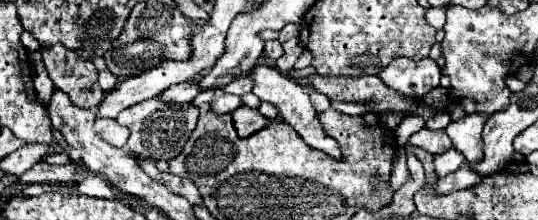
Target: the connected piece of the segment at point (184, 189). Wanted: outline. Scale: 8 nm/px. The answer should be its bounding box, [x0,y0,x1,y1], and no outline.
[138,160,202,204]

